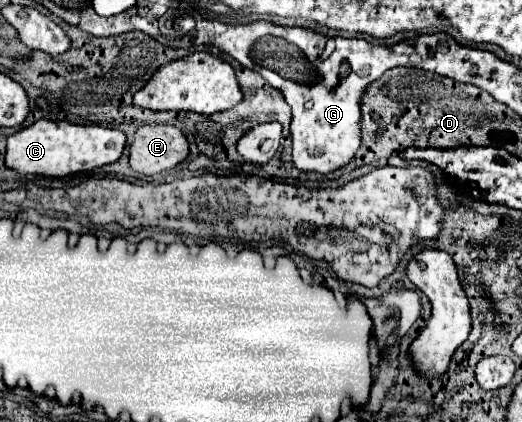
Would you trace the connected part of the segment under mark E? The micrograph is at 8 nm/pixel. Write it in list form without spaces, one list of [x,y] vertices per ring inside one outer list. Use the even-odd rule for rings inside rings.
[[[140,126],[130,144],[130,166],[134,172],[152,176],[174,168],[188,156],[186,136],[176,126]]]

